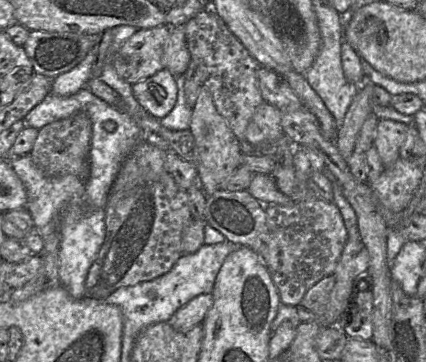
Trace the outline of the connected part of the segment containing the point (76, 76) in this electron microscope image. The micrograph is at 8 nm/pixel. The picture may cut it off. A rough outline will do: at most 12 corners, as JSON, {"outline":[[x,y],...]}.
{"outline":[[97,45],[74,68],[53,79],[52,92],[70,96],[92,77]]}

